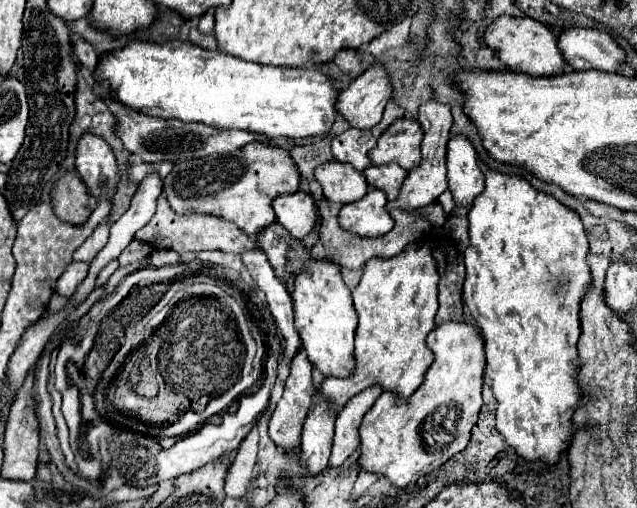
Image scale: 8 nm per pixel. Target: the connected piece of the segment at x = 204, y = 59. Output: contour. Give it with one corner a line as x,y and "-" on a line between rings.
131,40
127,46
105,52
93,70
95,82
107,82
113,96
141,112
157,118
177,118
183,122
203,122
213,128
239,128
267,138
307,138
323,136
331,132
337,114
337,80
321,72
319,68
283,68
283,66
259,66
241,58
223,54
219,50
205,50
189,40
169,40
163,44
151,44
143,40

